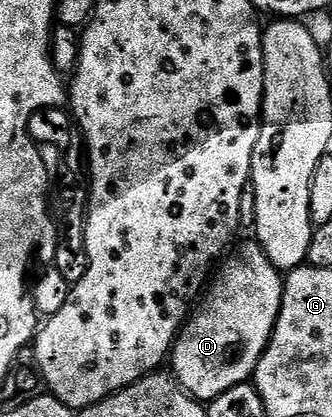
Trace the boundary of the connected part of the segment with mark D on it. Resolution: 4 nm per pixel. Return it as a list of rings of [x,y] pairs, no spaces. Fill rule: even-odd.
[[[250,242],[241,244],[239,248],[236,246],[235,256],[231,260],[228,258],[218,268],[219,280],[210,284],[211,292],[209,287],[201,302],[194,308],[193,314],[183,324],[175,346],[171,348],[169,367],[171,363],[173,377],[194,399],[210,401],[225,393],[225,389],[233,389],[233,385],[248,382],[254,376],[255,366],[259,364],[259,358],[271,340],[283,300],[284,276],[271,264],[269,257],[265,257],[259,242]]]

